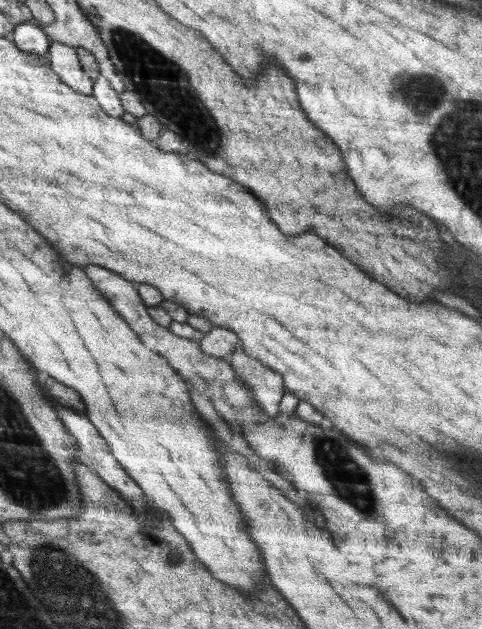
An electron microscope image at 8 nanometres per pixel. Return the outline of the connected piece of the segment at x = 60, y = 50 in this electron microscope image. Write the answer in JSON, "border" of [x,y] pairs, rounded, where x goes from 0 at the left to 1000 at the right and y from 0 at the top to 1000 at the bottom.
{"border":[[[108,65],[93,94],[133,134],[162,146],[191,149],[195,127],[178,119],[170,110],[166,91],[158,86],[154,75]]]}

